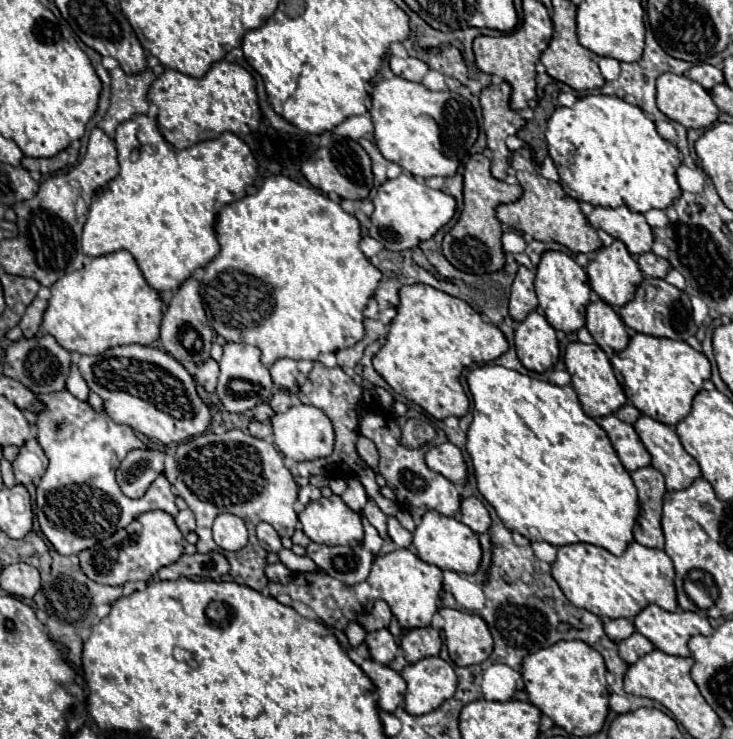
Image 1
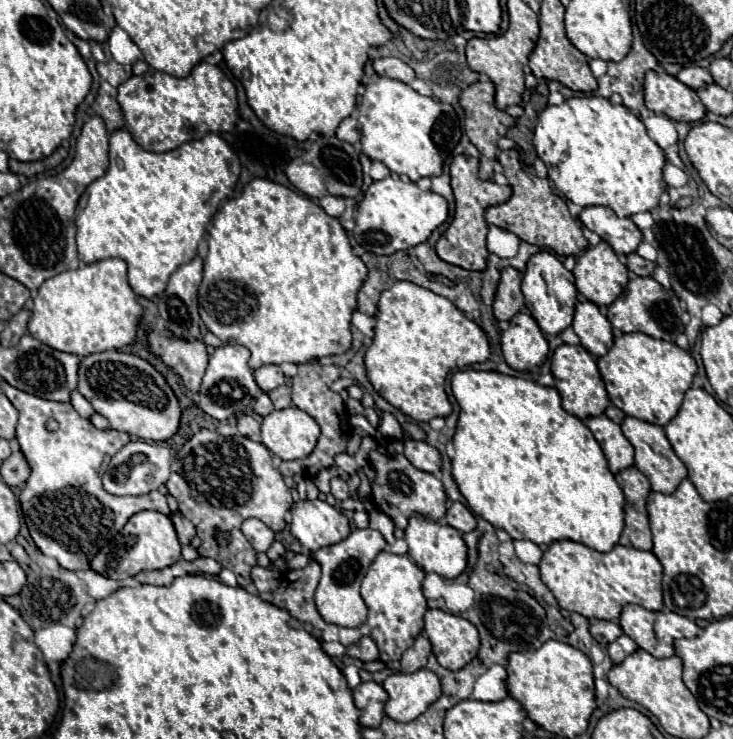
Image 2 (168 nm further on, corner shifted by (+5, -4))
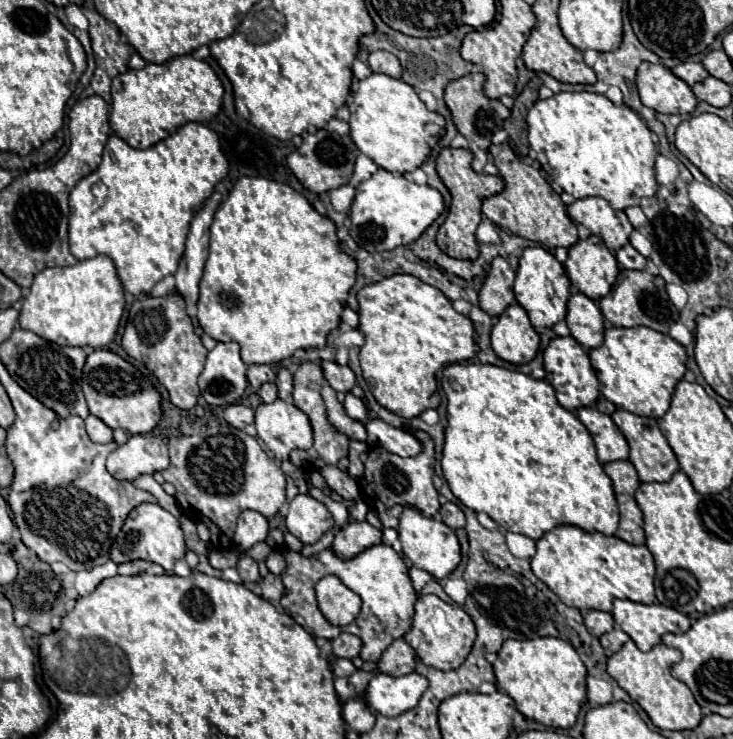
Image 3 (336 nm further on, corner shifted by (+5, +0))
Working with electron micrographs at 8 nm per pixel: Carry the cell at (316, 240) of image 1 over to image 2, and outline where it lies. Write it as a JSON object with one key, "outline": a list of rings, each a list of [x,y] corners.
{"outline":[[[252,179],[244,193],[238,199],[228,199],[218,213],[212,219],[212,227],[208,231],[208,255],[204,259],[204,279],[202,285],[198,289],[198,297],[200,297],[200,317],[204,321],[204,325],[224,343],[224,345],[244,345],[250,349],[252,357],[250,357],[250,367],[258,369],[262,365],[270,365],[270,363],[306,363],[310,359],[320,359],[320,357],[328,357],[328,355],[336,355],[336,353],[346,353],[352,347],[352,333],[350,333],[350,319],[352,313],[358,305],[358,291],[364,283],[364,279],[368,277],[368,269],[362,263],[360,257],[354,255],[350,239],[340,223],[340,219],[330,217],[318,203],[314,203],[310,197],[296,193],[280,183],[274,183],[270,179]]]}

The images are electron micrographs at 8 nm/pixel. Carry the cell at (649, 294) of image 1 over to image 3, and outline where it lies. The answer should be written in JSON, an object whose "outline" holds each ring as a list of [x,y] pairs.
{"outline":[[[622,269],[614,287],[612,287],[612,291],[598,301],[600,311],[610,323],[614,323],[614,327],[644,325],[644,327],[660,331],[660,333],[668,333],[670,325],[678,321],[678,309],[668,299],[664,285],[666,285],[664,279],[660,279],[658,275],[650,275],[648,271]]]}

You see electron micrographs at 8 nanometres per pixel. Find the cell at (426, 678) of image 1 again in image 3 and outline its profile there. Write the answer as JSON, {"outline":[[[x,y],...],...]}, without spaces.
{"outline":[[[376,673],[366,687],[364,701],[372,711],[378,711],[380,715],[386,717],[396,717],[416,707],[426,687],[428,681],[416,673],[404,677],[390,677],[384,673]]]}

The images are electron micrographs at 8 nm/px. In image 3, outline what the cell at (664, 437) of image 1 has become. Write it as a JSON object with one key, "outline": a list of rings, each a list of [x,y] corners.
{"outline":[[[616,409],[612,413],[612,419],[614,419],[614,423],[618,425],[618,429],[622,431],[622,435],[628,441],[628,447],[630,447],[628,461],[636,467],[640,481],[660,481],[662,483],[662,481],[668,481],[680,469],[674,451],[670,449],[666,437],[658,429],[658,421],[656,419],[640,417],[640,415],[628,413],[624,409]]]}

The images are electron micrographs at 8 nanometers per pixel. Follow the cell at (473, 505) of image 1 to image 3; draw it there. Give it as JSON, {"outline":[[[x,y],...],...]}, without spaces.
{"outline":[[[448,501],[446,505],[442,505],[442,509],[440,509],[440,517],[442,517],[442,521],[444,521],[450,529],[454,529],[454,531],[466,525],[466,517],[464,517],[462,509],[460,509],[458,505],[450,503],[450,501]]]}

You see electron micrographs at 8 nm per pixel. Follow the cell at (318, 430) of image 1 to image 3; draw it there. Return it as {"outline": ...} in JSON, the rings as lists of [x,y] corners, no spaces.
{"outline":[[[276,399],[274,403],[260,403],[254,417],[258,439],[278,461],[286,461],[292,449],[312,447],[312,427],[308,417],[296,405],[282,399]]]}

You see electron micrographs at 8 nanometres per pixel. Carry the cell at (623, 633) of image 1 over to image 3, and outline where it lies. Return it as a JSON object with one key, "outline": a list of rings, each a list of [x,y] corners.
{"outline":[[[588,611],[584,615],[584,625],[594,637],[600,637],[604,631],[610,631],[614,627],[614,619],[604,611]]]}

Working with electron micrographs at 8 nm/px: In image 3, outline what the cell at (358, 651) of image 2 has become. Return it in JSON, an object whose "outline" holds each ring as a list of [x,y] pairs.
{"outline":[[[340,633],[336,639],[330,641],[332,645],[332,653],[336,657],[346,657],[346,659],[352,659],[360,653],[360,647],[362,647],[362,641],[352,635],[352,633]]]}

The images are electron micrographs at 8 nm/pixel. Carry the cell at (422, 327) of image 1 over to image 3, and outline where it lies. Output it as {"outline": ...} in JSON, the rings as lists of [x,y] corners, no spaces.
{"outline":[[[392,275],[384,277],[378,283],[366,285],[358,291],[358,331],[364,333],[366,343],[360,349],[360,367],[362,377],[368,383],[374,399],[388,411],[412,419],[418,417],[424,409],[436,409],[440,405],[436,371],[444,365],[472,359],[476,353],[476,343],[472,339],[474,325],[468,317],[454,311],[450,299],[436,287],[416,279],[414,275]]]}

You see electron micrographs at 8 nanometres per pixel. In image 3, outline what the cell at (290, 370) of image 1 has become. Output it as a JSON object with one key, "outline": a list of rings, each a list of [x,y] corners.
{"outline":[[[250,365],[248,371],[246,371],[246,377],[248,377],[248,383],[254,389],[258,389],[264,383],[276,381],[276,373],[274,373],[274,369],[270,365]]]}

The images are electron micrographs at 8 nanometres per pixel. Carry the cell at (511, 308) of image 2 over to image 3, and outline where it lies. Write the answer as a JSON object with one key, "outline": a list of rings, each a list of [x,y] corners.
{"outline":[[[494,257],[490,271],[486,275],[486,281],[478,293],[478,303],[482,311],[486,311],[490,317],[498,317],[506,311],[508,305],[514,303],[514,269],[508,265],[504,257]]]}

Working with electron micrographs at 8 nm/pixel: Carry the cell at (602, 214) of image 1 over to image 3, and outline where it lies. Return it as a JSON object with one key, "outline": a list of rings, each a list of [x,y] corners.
{"outline":[[[586,197],[570,203],[566,213],[574,223],[582,223],[594,235],[602,237],[610,251],[618,251],[628,243],[632,225],[624,211],[616,211],[602,197]]]}

